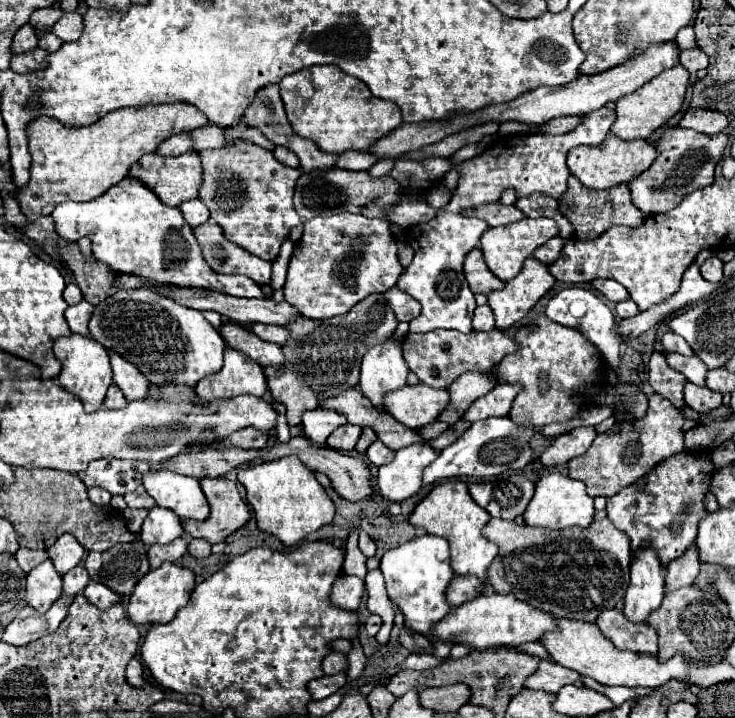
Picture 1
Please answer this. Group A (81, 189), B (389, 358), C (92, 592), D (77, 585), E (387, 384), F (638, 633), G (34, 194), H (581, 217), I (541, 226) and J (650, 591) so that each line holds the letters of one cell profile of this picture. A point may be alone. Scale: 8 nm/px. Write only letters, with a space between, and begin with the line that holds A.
A G
B E
C
D
F
H
I
J

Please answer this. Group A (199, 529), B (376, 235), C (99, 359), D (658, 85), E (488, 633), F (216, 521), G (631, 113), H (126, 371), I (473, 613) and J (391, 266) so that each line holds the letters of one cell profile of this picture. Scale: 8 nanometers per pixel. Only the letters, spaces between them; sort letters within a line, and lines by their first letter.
A F
B J
C
D G
E I
H

